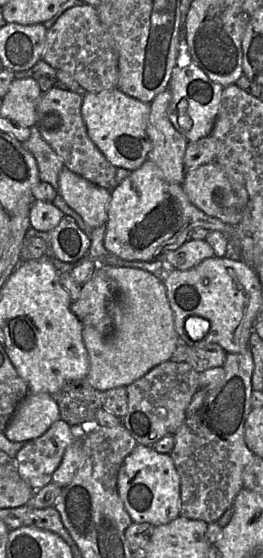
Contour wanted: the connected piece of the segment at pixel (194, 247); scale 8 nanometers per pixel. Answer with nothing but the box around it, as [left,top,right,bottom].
[163,239,214,271]

